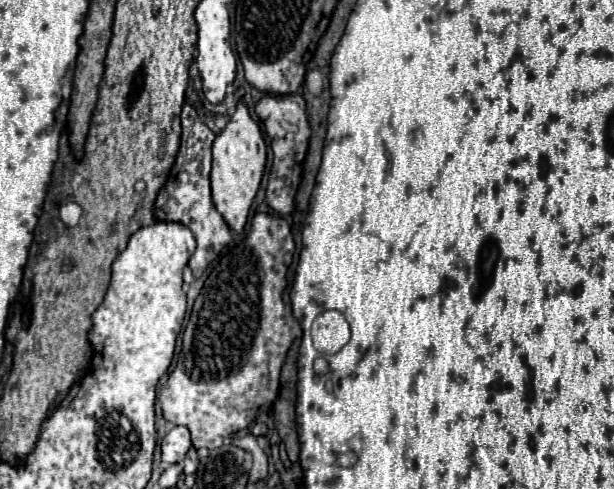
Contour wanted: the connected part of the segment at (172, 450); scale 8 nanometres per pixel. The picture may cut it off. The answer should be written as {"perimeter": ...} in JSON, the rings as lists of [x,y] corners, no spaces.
{"perimeter":[[[172,427],[162,441],[162,461],[164,463],[178,463],[184,459],[190,443],[190,433],[186,427]]]}

